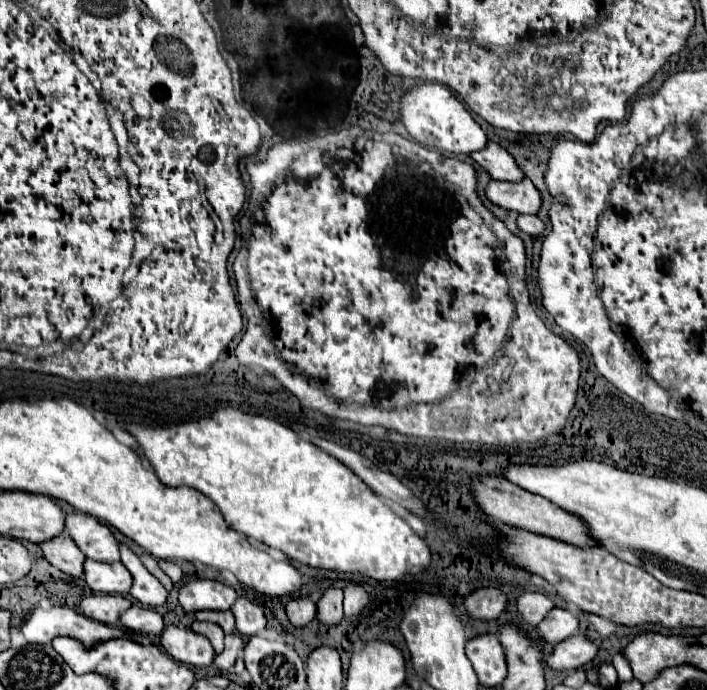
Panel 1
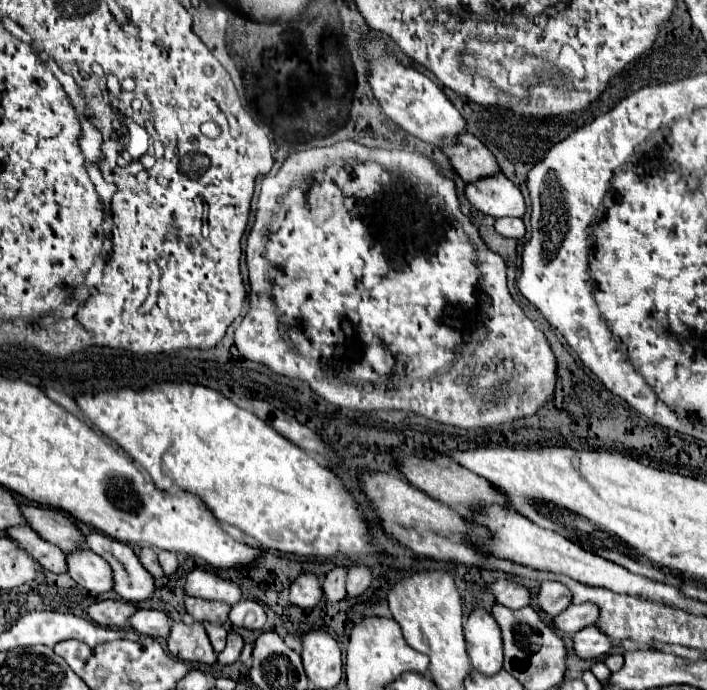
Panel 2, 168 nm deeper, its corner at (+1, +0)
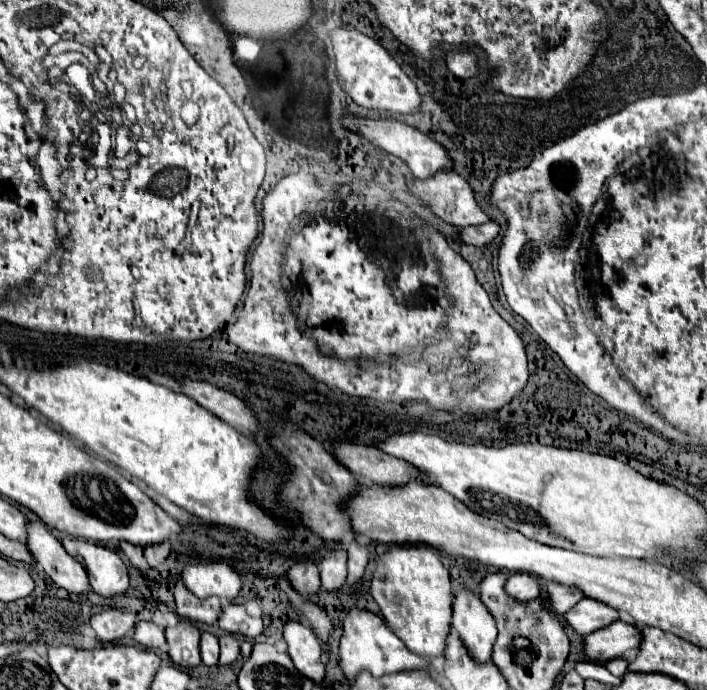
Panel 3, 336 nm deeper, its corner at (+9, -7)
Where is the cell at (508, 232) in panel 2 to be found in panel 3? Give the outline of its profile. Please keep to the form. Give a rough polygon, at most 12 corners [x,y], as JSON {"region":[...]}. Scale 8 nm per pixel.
{"region":[[496,222],[462,228],[460,240],[470,246],[490,244]]}

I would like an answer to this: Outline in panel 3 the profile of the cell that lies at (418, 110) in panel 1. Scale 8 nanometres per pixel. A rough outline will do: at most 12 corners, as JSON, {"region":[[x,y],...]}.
{"region":[[336,28],[340,88],[360,106],[410,114],[414,82],[372,38]]}

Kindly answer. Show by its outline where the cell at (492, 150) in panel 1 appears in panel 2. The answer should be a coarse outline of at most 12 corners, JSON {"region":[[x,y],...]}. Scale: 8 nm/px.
{"region":[[470,133],[444,147],[468,183],[500,173],[496,157]]}

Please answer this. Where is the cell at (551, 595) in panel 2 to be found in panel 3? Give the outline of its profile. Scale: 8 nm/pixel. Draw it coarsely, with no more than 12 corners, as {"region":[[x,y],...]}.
{"region":[[548,584],[548,598],[556,616],[566,614],[582,592],[578,588]]}

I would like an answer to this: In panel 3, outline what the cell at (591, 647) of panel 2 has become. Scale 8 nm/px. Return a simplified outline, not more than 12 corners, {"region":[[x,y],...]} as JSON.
{"region":[[614,624],[586,636],[596,662],[636,657],[642,634],[634,624]]}

